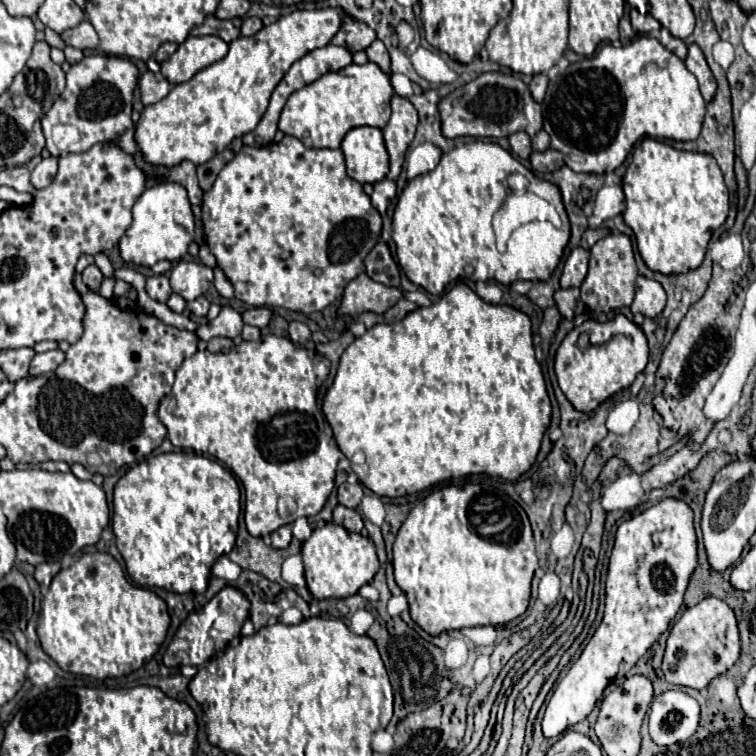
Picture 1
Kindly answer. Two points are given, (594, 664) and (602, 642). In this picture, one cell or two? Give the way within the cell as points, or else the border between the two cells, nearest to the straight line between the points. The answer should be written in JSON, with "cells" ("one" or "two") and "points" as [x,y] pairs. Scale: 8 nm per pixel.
{"cells":"one","points":[[597,653]]}

